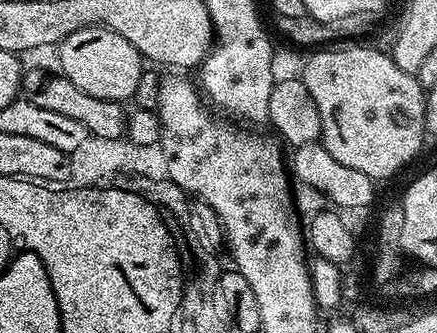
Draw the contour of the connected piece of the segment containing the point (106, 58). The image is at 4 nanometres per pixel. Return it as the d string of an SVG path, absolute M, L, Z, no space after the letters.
M87 26L60 41L59 73L70 80L82 92L98 96L102 100L123 103L131 99L142 71L140 53L118 32L110 32L101 26Z

